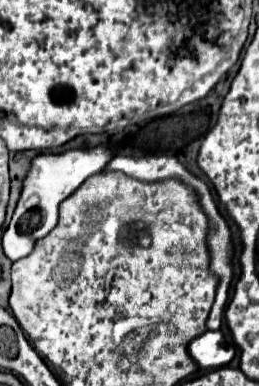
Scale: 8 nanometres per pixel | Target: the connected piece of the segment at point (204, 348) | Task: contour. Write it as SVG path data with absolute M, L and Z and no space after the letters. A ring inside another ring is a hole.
M206 331L190 343L188 351L202 369L224 367L236 355L234 343L222 331Z

